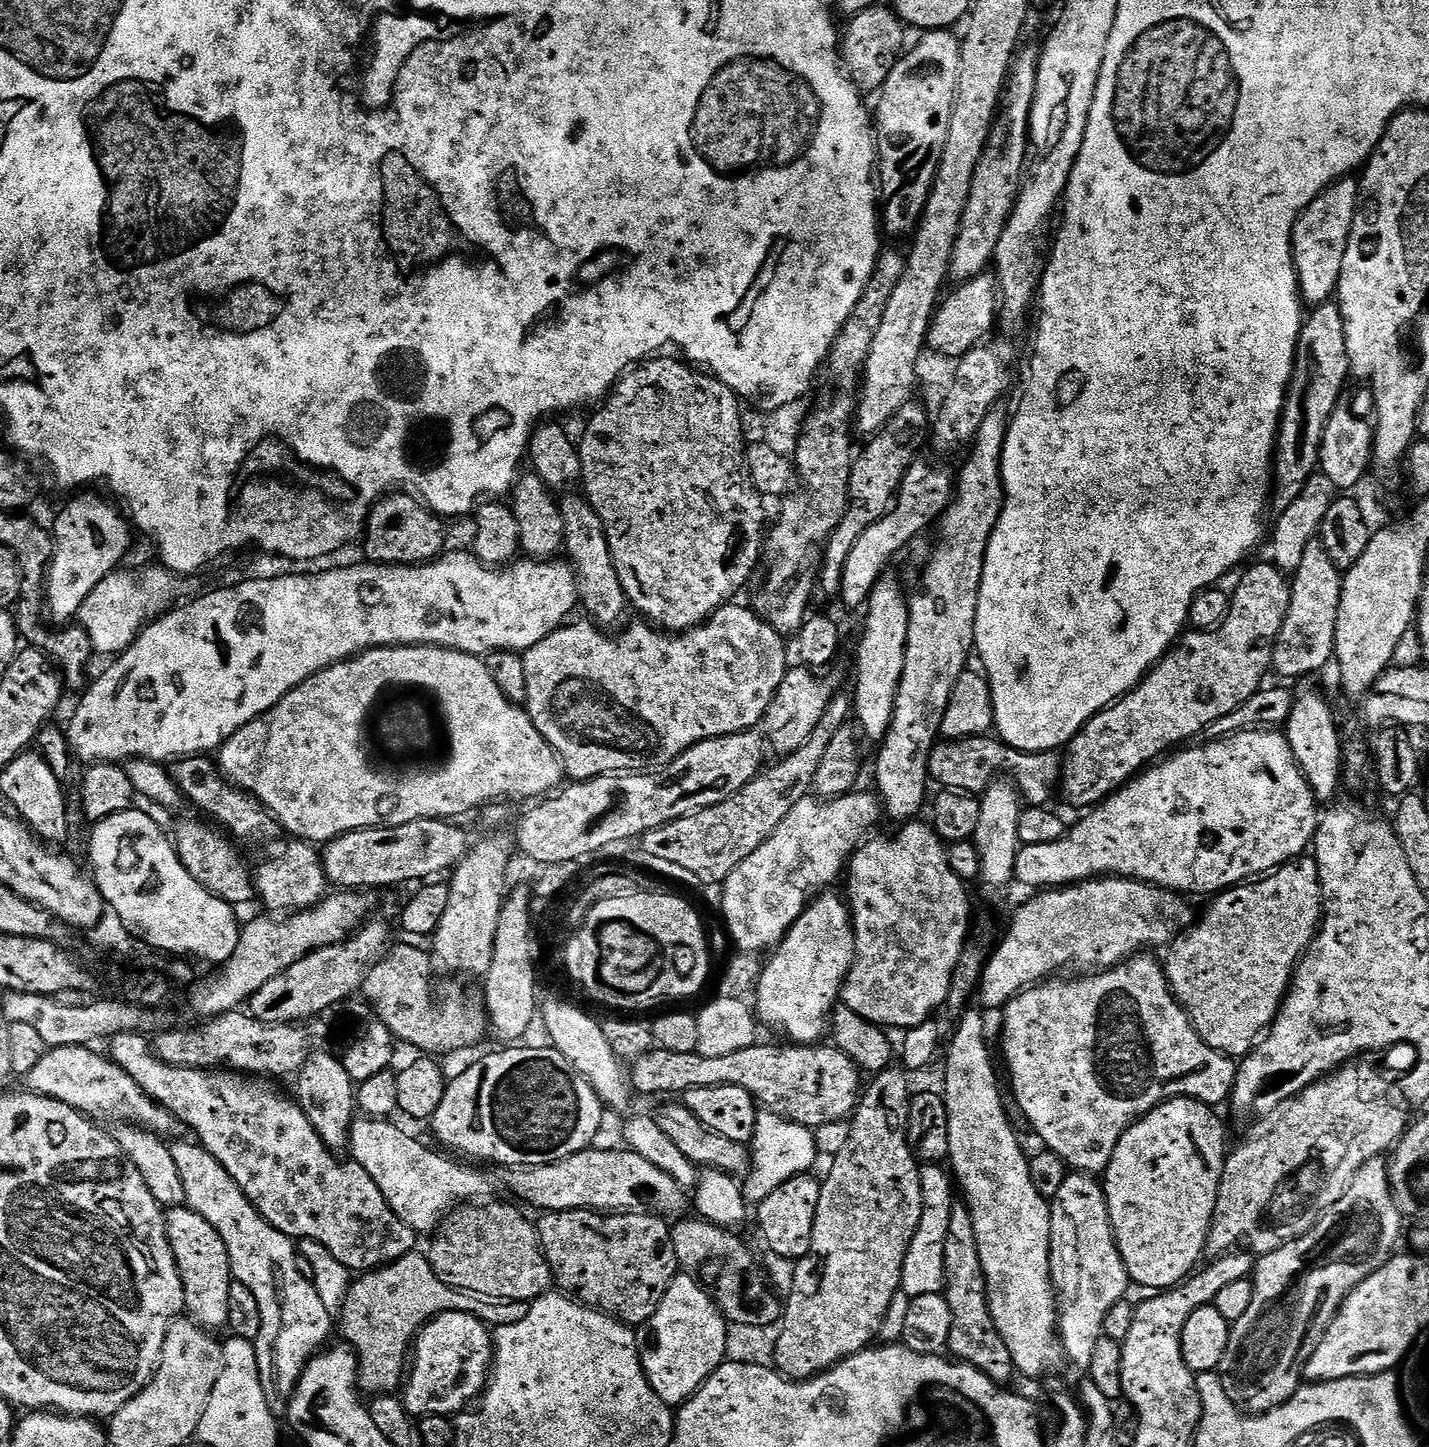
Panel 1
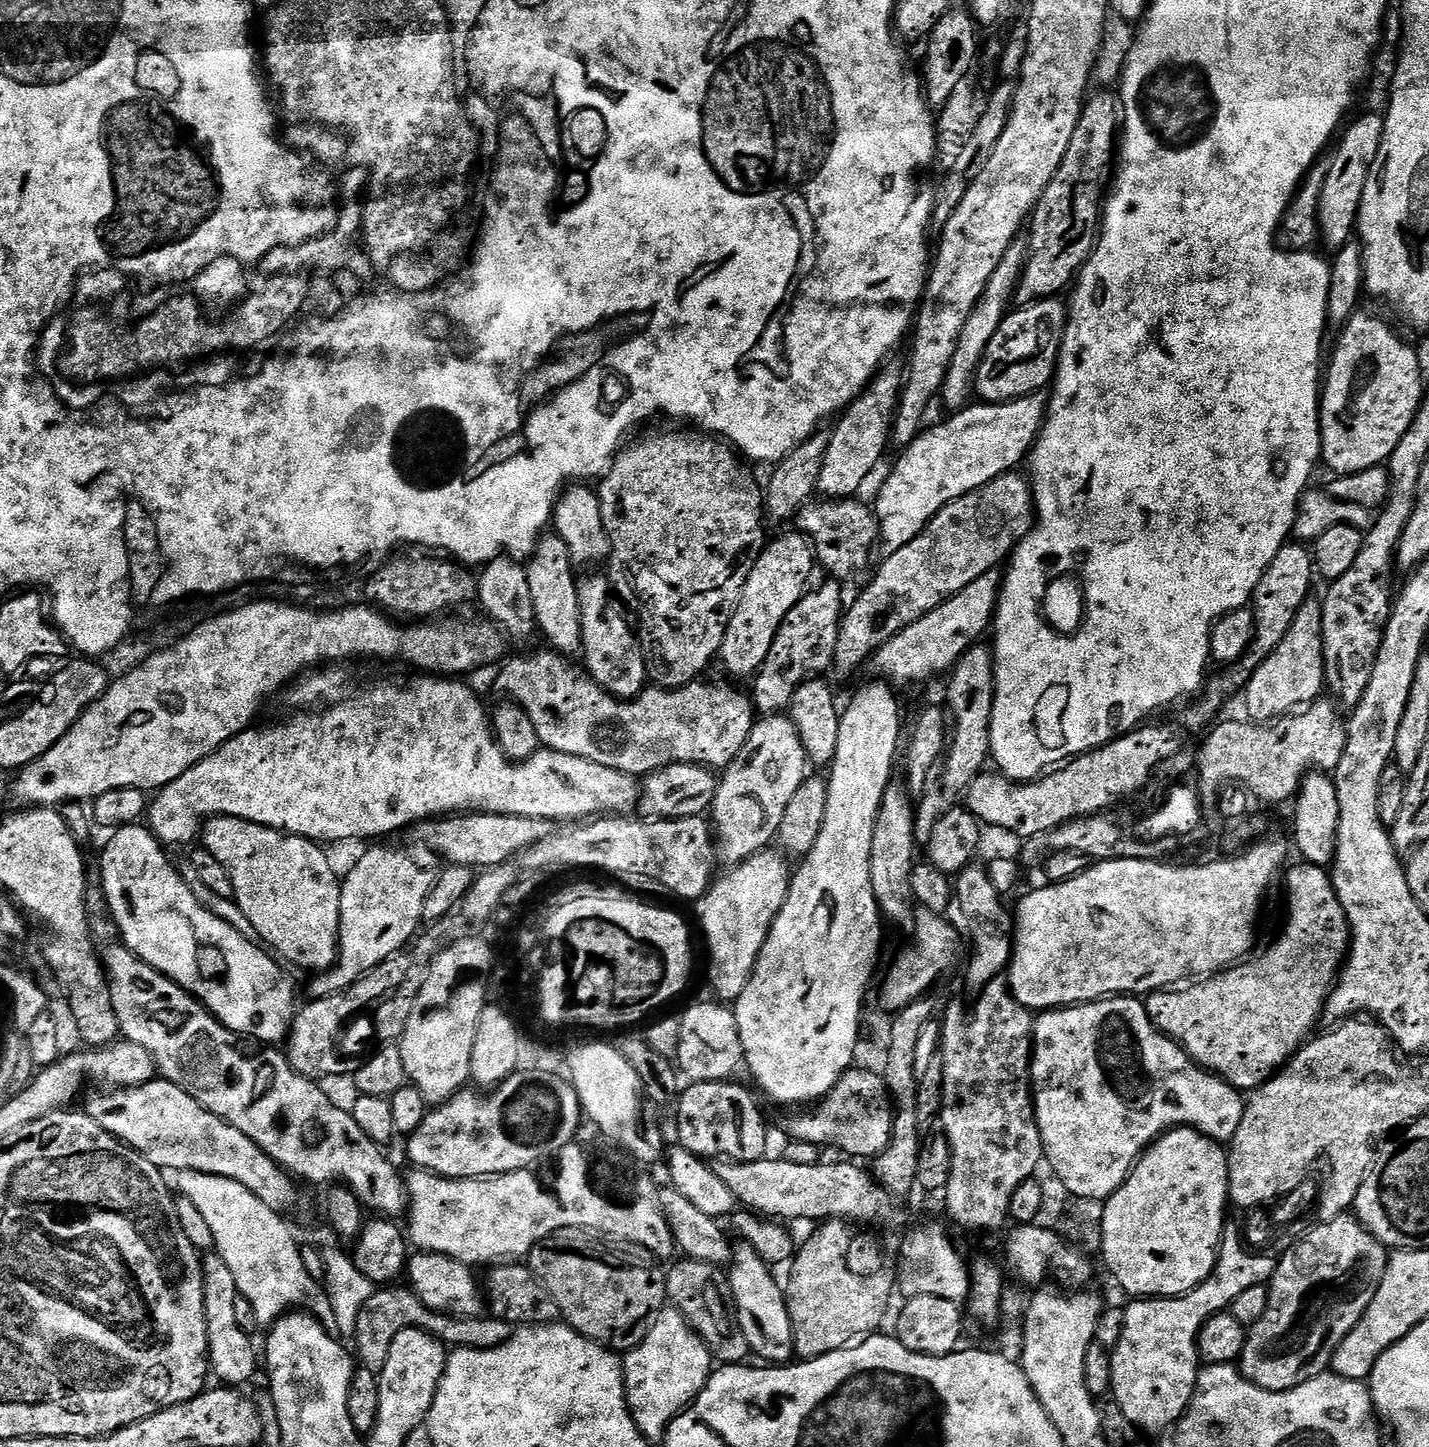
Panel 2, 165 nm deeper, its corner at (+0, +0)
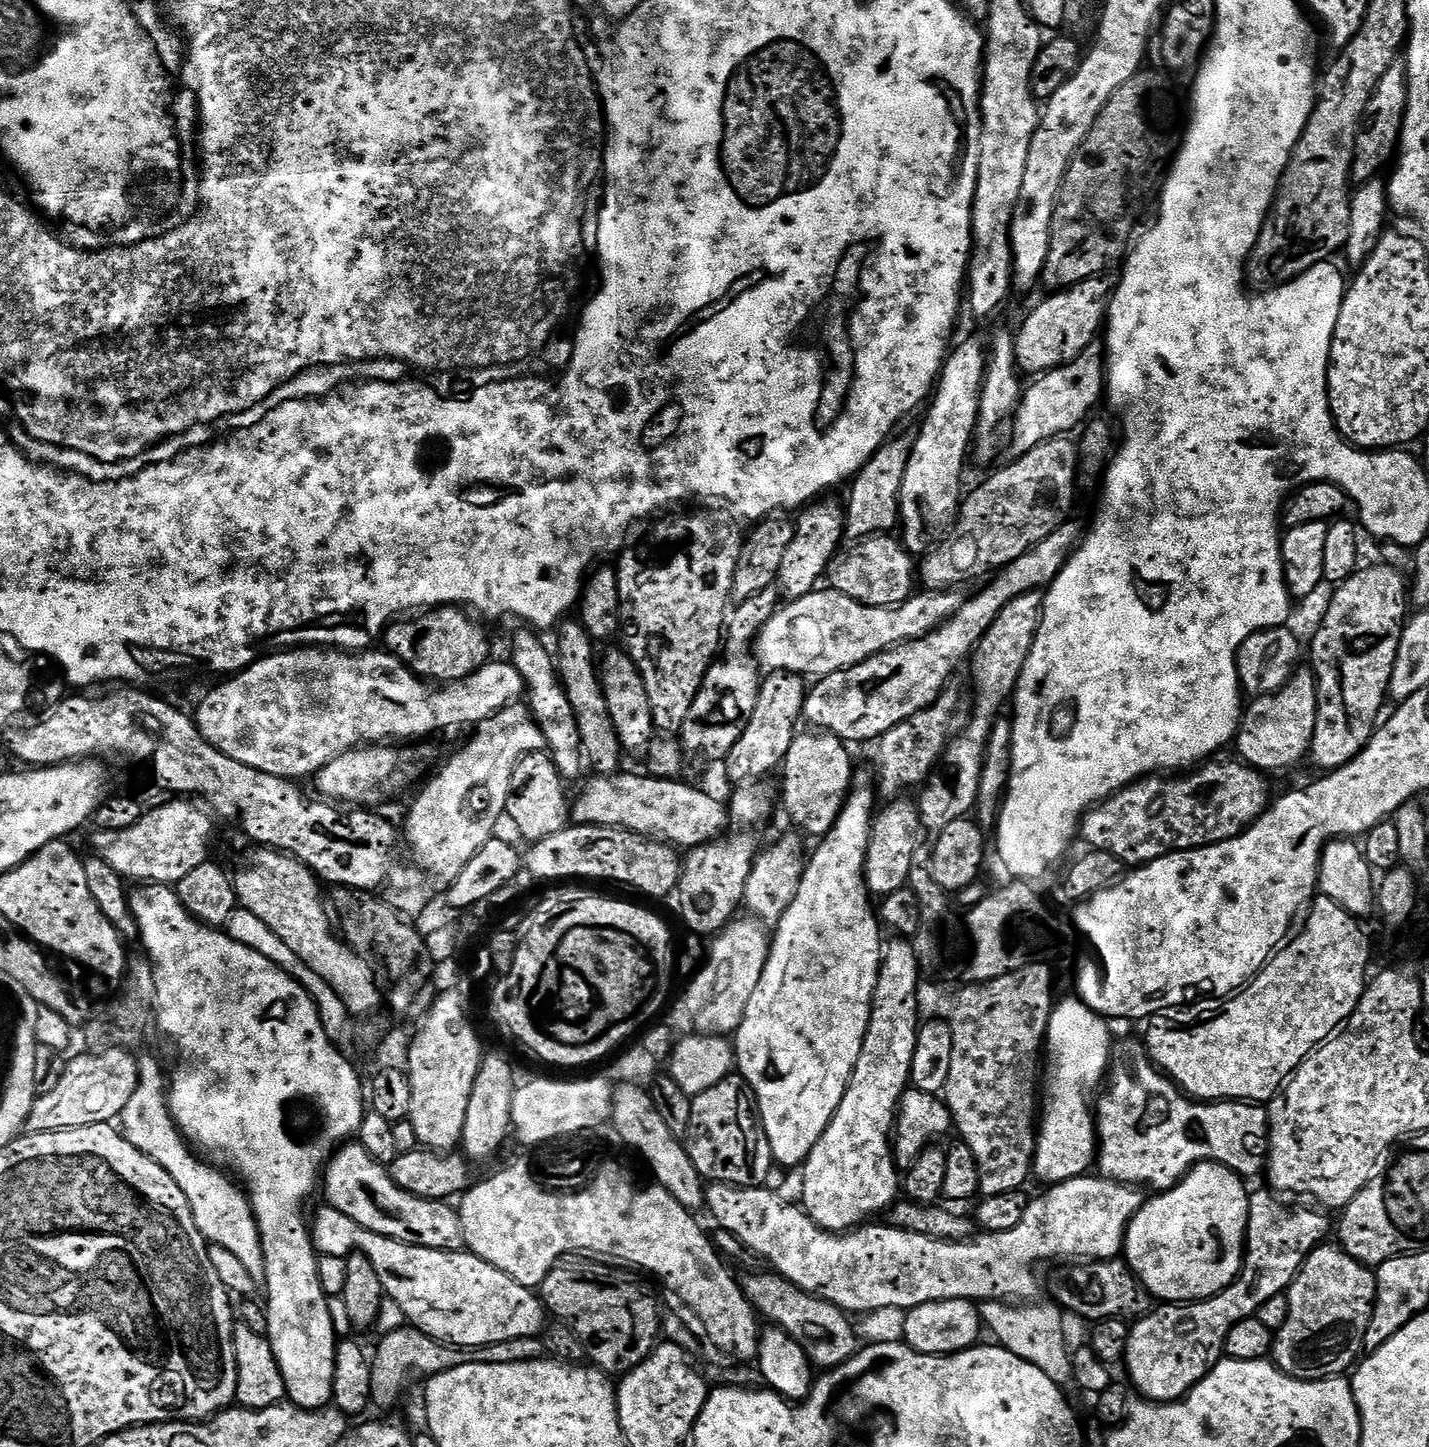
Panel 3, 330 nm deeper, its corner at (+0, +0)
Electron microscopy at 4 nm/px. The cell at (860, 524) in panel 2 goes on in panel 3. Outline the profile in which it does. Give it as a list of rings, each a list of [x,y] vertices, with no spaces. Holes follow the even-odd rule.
[[[895,535],[865,536],[851,547],[848,556],[837,555],[828,565],[826,580],[833,589],[854,602],[882,608],[896,608],[914,595],[912,587],[918,584],[918,568],[912,553],[905,551]]]

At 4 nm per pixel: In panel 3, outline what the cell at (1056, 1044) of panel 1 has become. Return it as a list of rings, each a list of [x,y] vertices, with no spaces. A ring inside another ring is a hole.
[[[1124,1040],[1115,1045],[1110,1057],[1110,1067],[1106,1073],[1106,1089],[1108,1093],[1094,1104],[1094,1115],[1096,1118],[1096,1135],[1098,1137],[1098,1172],[1106,1180],[1117,1180],[1119,1184],[1130,1184],[1133,1186],[1145,1186],[1156,1188],[1152,1190],[1163,1190],[1173,1188],[1175,1184],[1185,1176],[1196,1164],[1201,1164],[1209,1160],[1215,1164],[1226,1166],[1231,1172],[1236,1172],[1242,1178],[1256,1176],[1265,1171],[1266,1168],[1266,1149],[1268,1147],[1268,1114],[1263,1107],[1257,1106],[1252,1102],[1241,1102],[1239,1100],[1218,1100],[1215,1102],[1197,1102],[1190,1096],[1184,1095],[1163,1072],[1159,1071],[1155,1064],[1148,1058],[1145,1045],[1132,1040]]]

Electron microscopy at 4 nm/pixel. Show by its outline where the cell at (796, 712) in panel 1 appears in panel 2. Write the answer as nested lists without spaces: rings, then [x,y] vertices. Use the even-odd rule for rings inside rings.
[[[777,714],[753,723],[746,746],[742,746],[740,753],[723,769],[716,785],[716,797],[710,805],[714,843],[721,865],[743,864],[779,837],[782,814],[786,814],[790,798],[794,798],[804,784],[808,768],[808,752],[802,746],[795,720]]]

